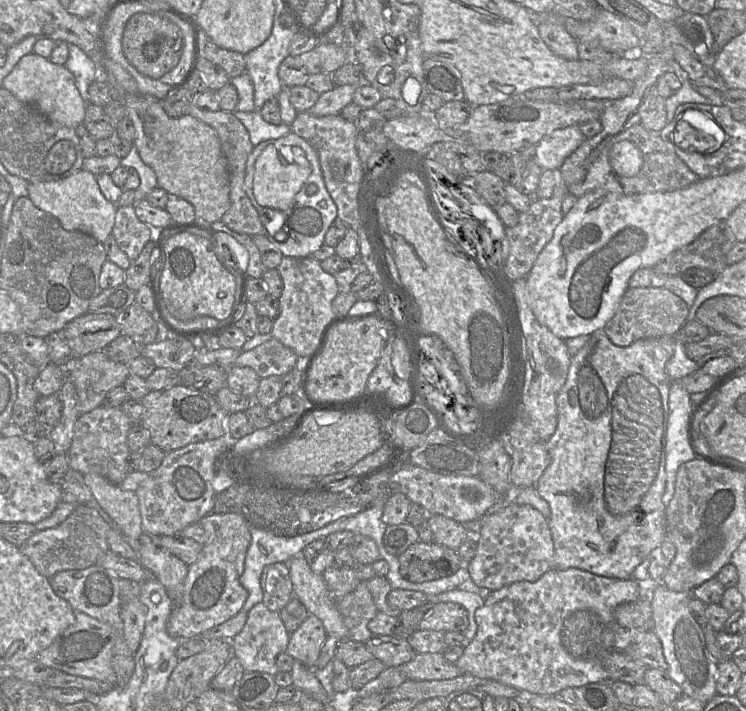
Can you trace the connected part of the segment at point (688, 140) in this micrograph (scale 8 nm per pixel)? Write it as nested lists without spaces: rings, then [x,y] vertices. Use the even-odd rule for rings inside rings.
[[[680,108],[659,135],[666,144],[666,137],[670,135],[672,142],[682,150],[700,154],[717,151],[726,139],[724,130],[714,120],[697,110]]]

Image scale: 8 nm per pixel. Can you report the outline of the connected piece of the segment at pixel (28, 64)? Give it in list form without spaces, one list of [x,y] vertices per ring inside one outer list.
[[[34,52],[26,54],[4,78],[2,87],[9,90],[19,101],[33,105],[53,123],[77,128],[84,122],[87,103],[80,95],[74,75],[65,65],[55,64]]]

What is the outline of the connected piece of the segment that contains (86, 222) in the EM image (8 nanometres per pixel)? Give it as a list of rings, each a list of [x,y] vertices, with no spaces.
[[[81,169],[56,181],[29,182],[28,196],[32,202],[59,220],[66,230],[79,230],[103,243],[112,234],[117,205],[103,195],[97,176]]]

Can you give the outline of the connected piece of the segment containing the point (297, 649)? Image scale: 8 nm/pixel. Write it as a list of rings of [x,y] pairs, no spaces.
[[[309,614],[303,623],[289,635],[287,654],[309,668],[315,668],[322,646],[327,638],[320,618]]]

